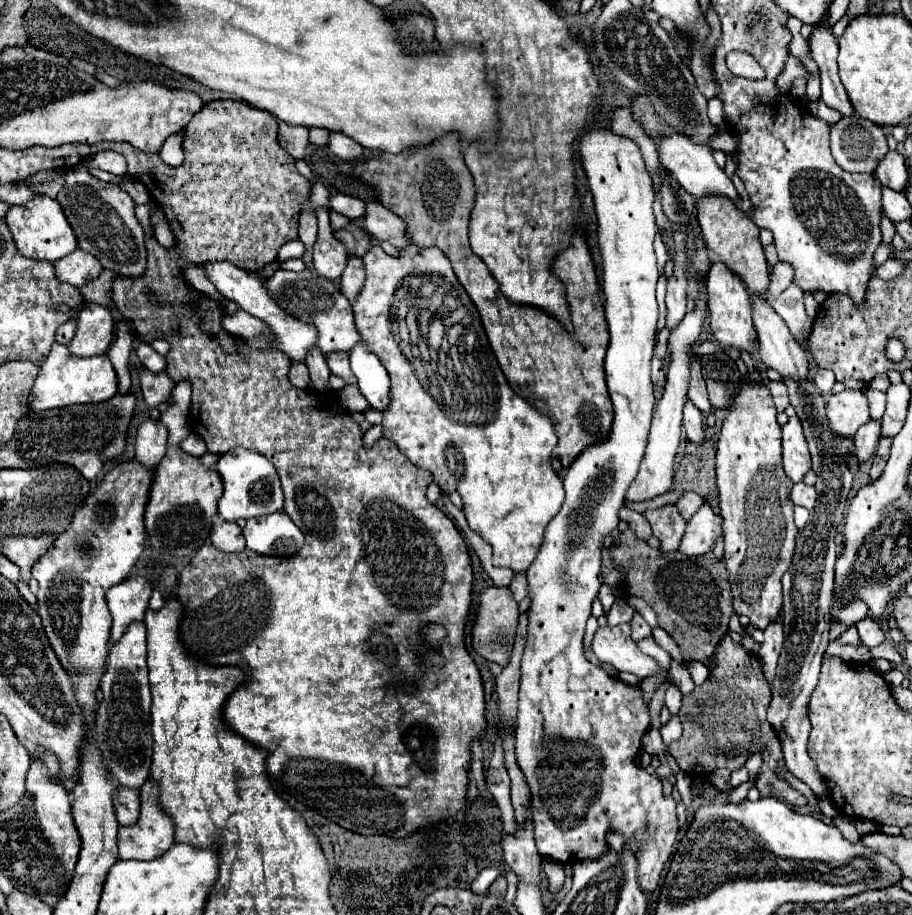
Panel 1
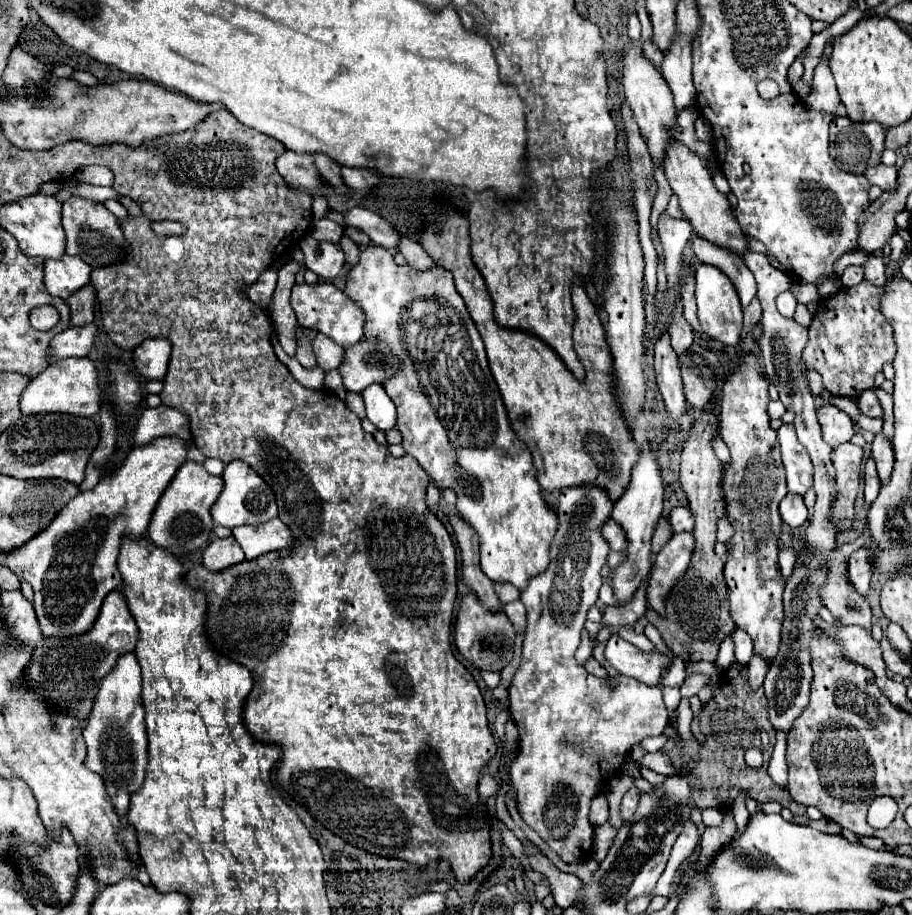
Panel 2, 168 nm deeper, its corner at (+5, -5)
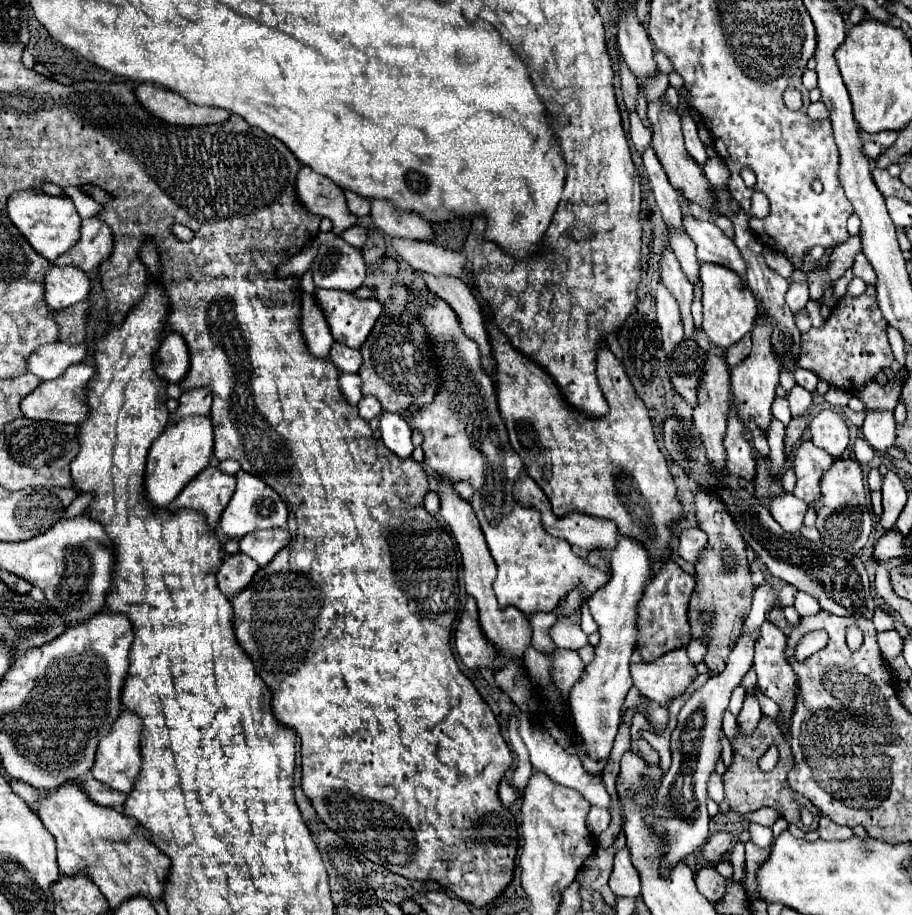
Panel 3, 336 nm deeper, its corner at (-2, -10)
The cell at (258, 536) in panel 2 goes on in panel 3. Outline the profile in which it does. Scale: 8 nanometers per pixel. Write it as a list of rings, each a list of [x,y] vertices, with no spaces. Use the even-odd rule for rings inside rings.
[[[272,528],[244,536],[240,540],[240,550],[246,556],[254,558],[260,566],[266,566],[288,542],[290,542],[290,532],[286,528]]]

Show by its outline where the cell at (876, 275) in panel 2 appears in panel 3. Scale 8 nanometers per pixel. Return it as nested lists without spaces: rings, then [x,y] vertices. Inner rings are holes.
[[[862,252],[856,254],[854,264],[852,264],[852,272],[854,272],[854,276],[860,276],[866,284],[876,284],[876,276],[872,272],[872,266],[868,264],[868,260],[866,260],[866,256]]]

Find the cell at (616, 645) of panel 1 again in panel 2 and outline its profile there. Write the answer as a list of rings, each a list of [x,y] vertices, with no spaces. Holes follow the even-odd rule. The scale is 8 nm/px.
[[[611,635],[611,639],[605,643],[603,655],[607,663],[613,669],[617,669],[621,675],[633,677],[647,685],[657,685],[661,669],[671,665],[671,661],[659,651],[645,653],[635,645],[631,645],[629,641],[621,639],[619,635]]]

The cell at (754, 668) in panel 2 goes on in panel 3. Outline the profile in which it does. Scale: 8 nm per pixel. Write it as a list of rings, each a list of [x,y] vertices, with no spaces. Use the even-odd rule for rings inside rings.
[[[748,694],[746,700],[744,700],[744,708],[742,708],[740,716],[738,716],[738,730],[740,730],[740,734],[742,736],[750,736],[756,730],[760,718],[762,718],[762,712],[760,712],[760,706],[756,702],[756,696]]]

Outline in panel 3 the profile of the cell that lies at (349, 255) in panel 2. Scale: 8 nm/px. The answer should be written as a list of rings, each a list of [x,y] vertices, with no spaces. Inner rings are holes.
[[[352,226],[352,228],[348,228],[348,230],[342,234],[342,238],[344,238],[348,244],[352,244],[352,246],[362,248],[364,242],[366,242],[366,234],[368,234],[368,230],[366,230],[364,226]]]

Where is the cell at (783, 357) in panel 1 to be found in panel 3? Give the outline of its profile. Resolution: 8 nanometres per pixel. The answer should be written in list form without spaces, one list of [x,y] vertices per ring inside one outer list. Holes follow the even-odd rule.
[[[682,194],[678,200],[680,200],[680,210],[682,210],[682,226],[698,248],[698,260],[728,266],[736,274],[744,276],[744,260],[736,244],[714,222],[696,220],[688,208],[690,202]]]

